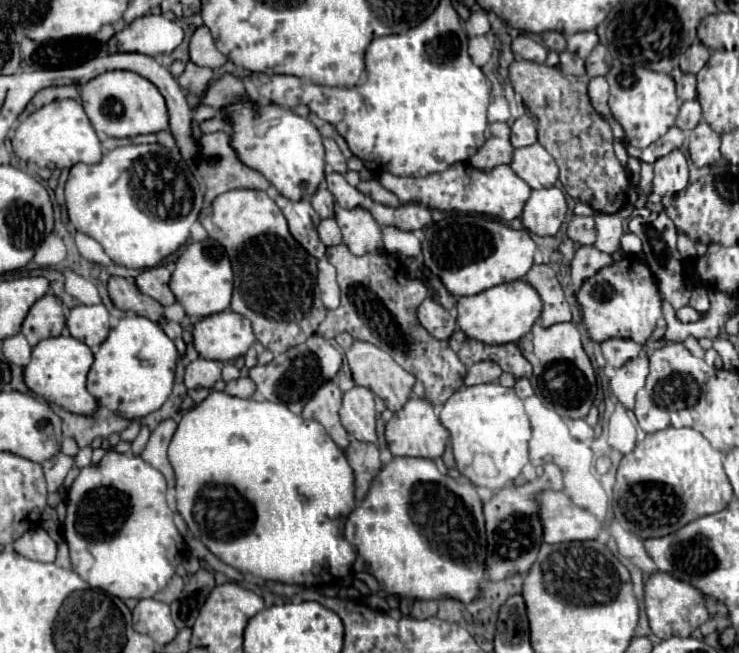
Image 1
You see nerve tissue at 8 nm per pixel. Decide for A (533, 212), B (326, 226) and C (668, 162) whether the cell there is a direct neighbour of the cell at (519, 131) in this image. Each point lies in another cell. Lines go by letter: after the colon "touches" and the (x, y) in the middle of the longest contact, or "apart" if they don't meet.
A: apart
B: apart
C: apart

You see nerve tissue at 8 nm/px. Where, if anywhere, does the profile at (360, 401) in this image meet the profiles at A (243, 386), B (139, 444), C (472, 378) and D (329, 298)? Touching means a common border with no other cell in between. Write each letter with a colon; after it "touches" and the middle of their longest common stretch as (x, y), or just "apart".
A: apart
B: apart
C: apart
D: apart

